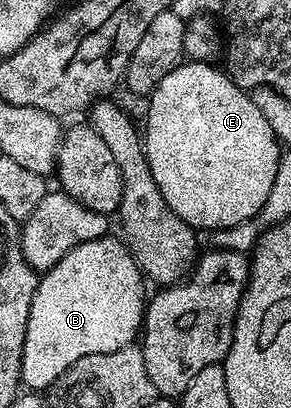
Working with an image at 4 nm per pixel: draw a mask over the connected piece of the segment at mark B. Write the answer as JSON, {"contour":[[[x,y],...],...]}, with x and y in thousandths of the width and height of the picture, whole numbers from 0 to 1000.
{"contour":[[[364,581],[299,591],[234,615],[179,659],[137,676],[127,716],[107,738],[93,826],[72,858],[76,941],[103,961],[151,961],[151,949],[179,951],[189,931],[230,914],[230,904],[258,895],[271,875],[395,865],[395,855],[447,848],[474,828],[498,787],[505,721],[485,691],[485,659],[412,583]]]}

